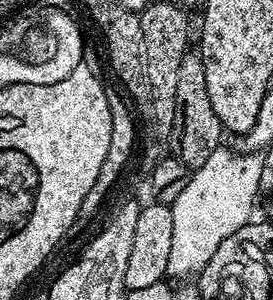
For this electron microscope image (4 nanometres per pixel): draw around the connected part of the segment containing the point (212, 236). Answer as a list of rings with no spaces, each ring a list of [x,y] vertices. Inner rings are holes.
[[[226,148],[215,150],[213,156],[209,156],[209,160],[205,160],[205,164],[188,177],[185,188],[181,188],[181,196],[177,196],[177,200],[170,203],[170,207],[173,212],[173,244],[169,248],[167,273],[172,279],[183,278],[179,280],[190,279],[187,278],[190,274],[191,277],[198,275],[199,271],[205,268],[205,264],[209,264],[213,252],[221,248],[224,240],[233,236],[233,232],[237,232],[253,218],[249,203],[231,202],[231,154]]]

